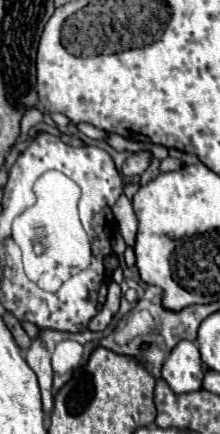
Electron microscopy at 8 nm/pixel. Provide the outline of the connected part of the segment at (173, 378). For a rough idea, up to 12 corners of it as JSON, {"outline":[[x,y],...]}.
{"outline":[[179,341],[161,375],[177,395],[201,389],[193,341]]}

